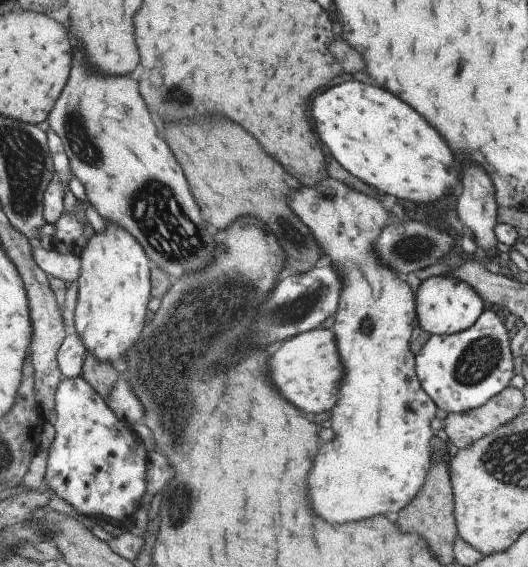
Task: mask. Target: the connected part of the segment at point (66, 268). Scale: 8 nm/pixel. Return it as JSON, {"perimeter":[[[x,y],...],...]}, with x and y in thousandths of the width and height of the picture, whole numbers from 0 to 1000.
{"perimeter":[[[70,430],[66,436],[66,462],[95,485],[114,490],[125,503],[148,496],[153,487],[157,462],[142,448],[112,448],[104,439],[85,441]]]}

